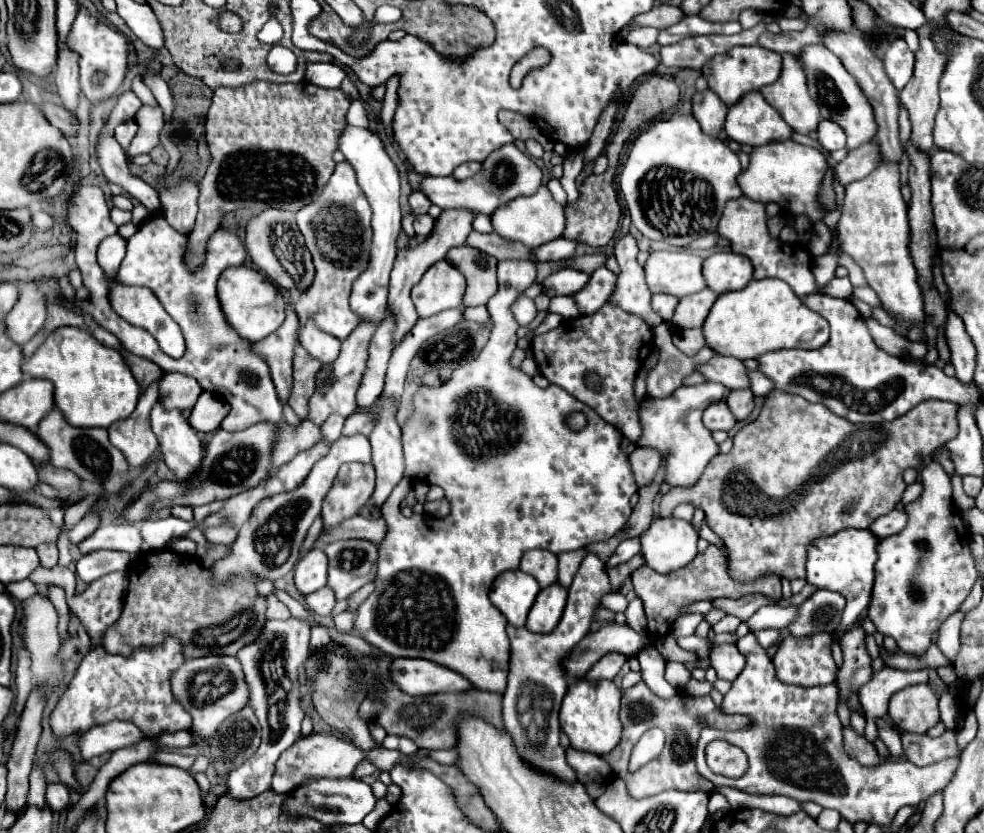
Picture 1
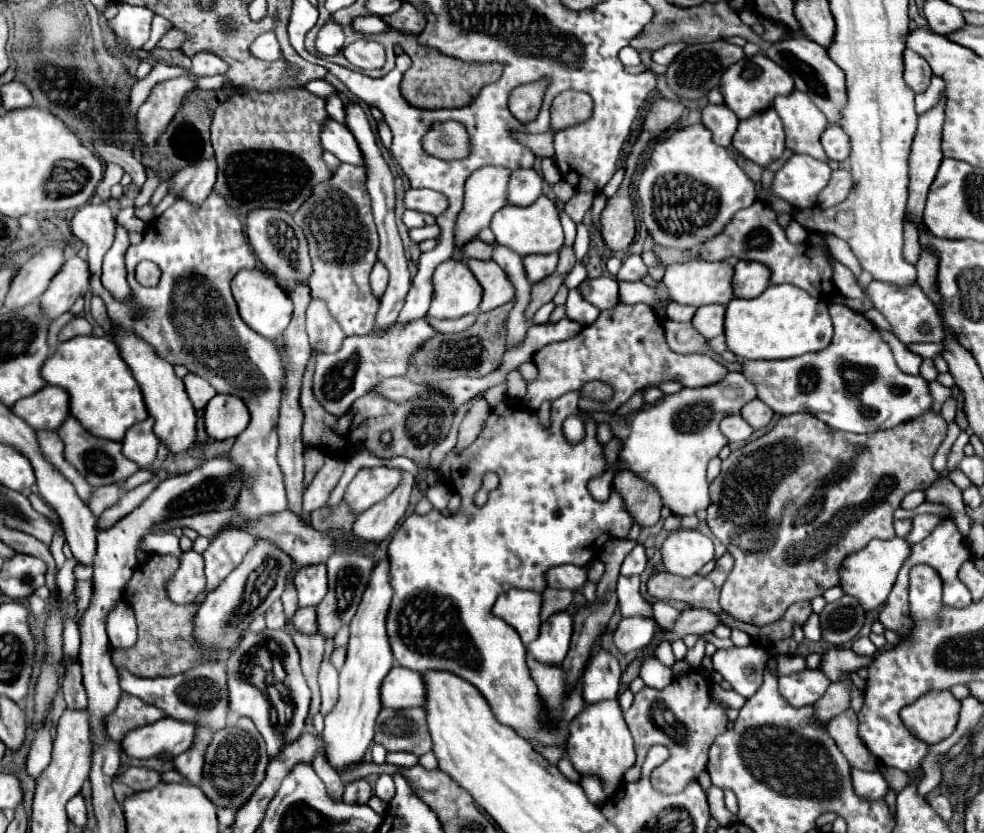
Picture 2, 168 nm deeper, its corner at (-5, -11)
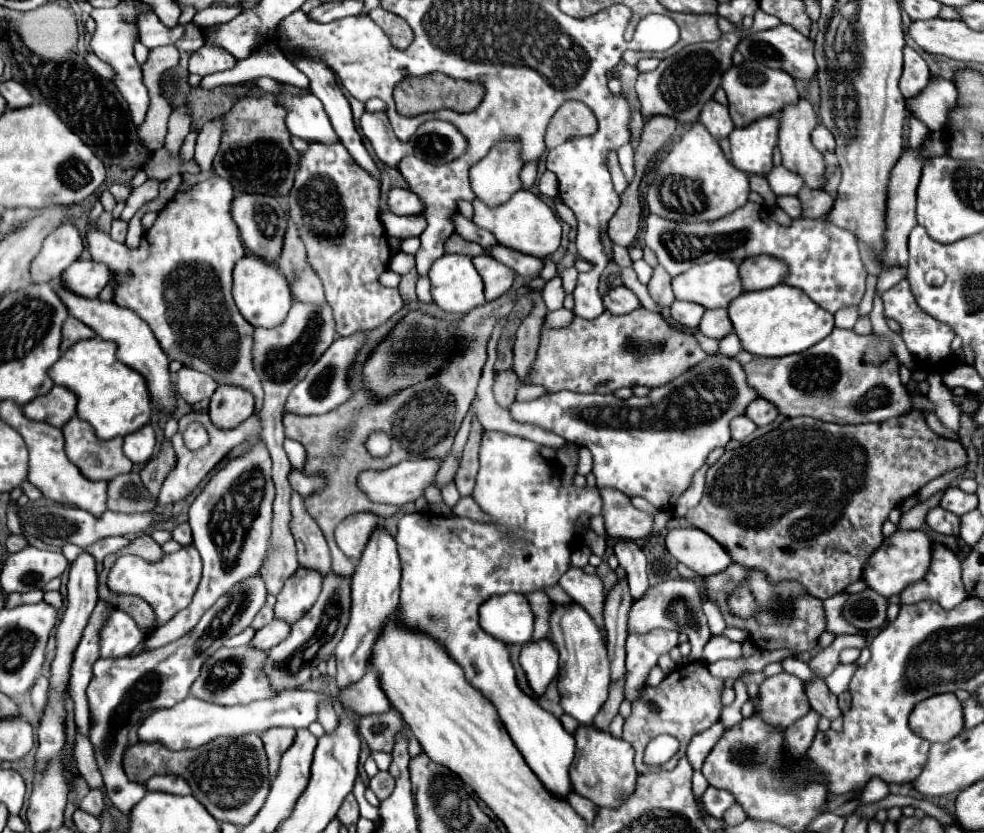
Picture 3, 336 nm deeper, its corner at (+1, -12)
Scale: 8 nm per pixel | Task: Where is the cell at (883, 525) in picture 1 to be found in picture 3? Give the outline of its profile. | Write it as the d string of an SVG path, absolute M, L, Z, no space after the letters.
M934 507L928 511L928 517L926 517L926 523L938 531L938 533L944 533L944 535L958 535L958 527L960 527L960 517L950 513L950 511L944 511L942 507Z

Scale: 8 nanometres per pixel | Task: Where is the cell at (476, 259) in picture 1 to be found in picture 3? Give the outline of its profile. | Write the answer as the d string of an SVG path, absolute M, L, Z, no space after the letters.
M478 255L474 257L474 265L478 269L478 273L484 279L484 295L486 301L494 301L500 295L508 293L514 281L514 271L510 271L510 267L498 263L496 259L490 259L490 255Z

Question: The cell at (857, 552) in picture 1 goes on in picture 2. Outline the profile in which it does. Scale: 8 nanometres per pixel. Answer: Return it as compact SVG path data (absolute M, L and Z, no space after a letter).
M902 538L892 540L872 540L864 550L858 550L850 554L844 560L844 566L840 566L840 588L846 596L852 596L860 602L864 612L872 612L878 606L882 606L896 582L896 574L902 566L902 562L910 556L910 544Z

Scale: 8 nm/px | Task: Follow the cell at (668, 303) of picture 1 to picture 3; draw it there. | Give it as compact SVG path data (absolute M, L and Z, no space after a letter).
M674 301L672 307L672 317L688 327L698 327L698 321L702 319L704 315L704 307L700 307L698 303L690 303L690 301Z

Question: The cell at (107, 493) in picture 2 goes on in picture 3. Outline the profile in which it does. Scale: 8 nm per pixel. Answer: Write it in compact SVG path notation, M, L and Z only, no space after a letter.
M138 469L116 475L108 483L108 509L116 513L142 513L154 511L158 507L158 499L146 491L140 481Z

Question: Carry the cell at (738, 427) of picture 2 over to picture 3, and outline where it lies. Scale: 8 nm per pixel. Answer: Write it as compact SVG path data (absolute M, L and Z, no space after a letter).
M746 415L736 417L736 419L732 419L732 423L730 423L732 439L744 439L744 437L748 437L750 433L754 433L754 429L756 429L756 423L750 421Z

